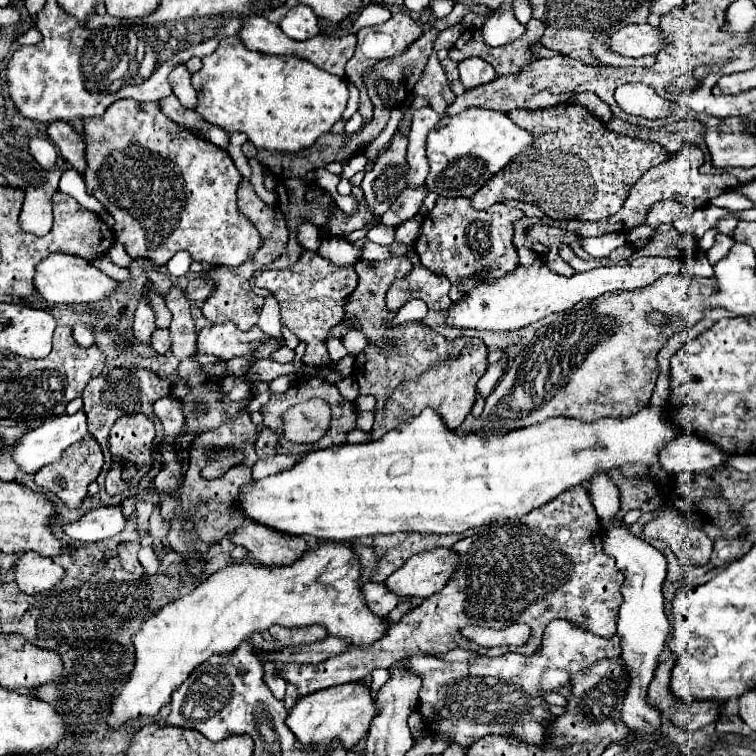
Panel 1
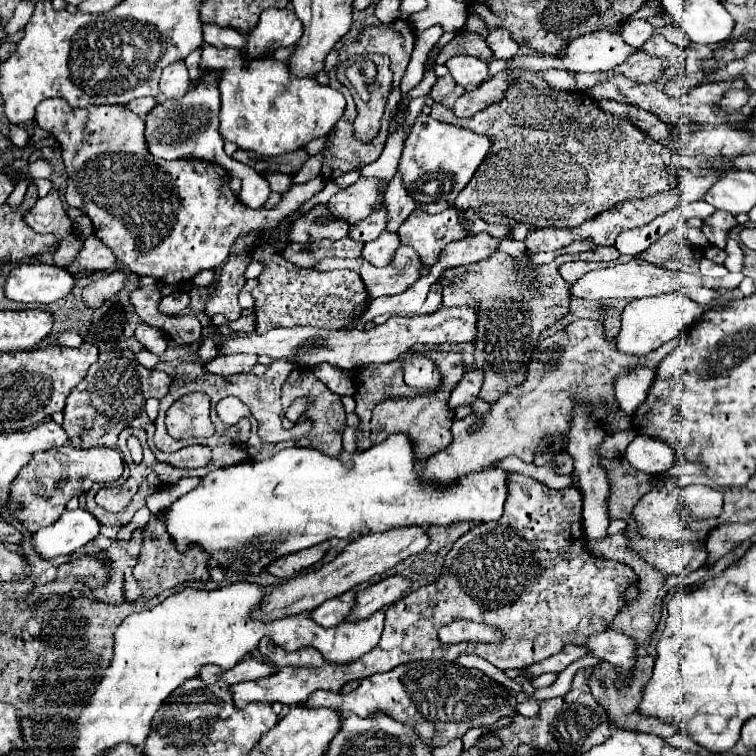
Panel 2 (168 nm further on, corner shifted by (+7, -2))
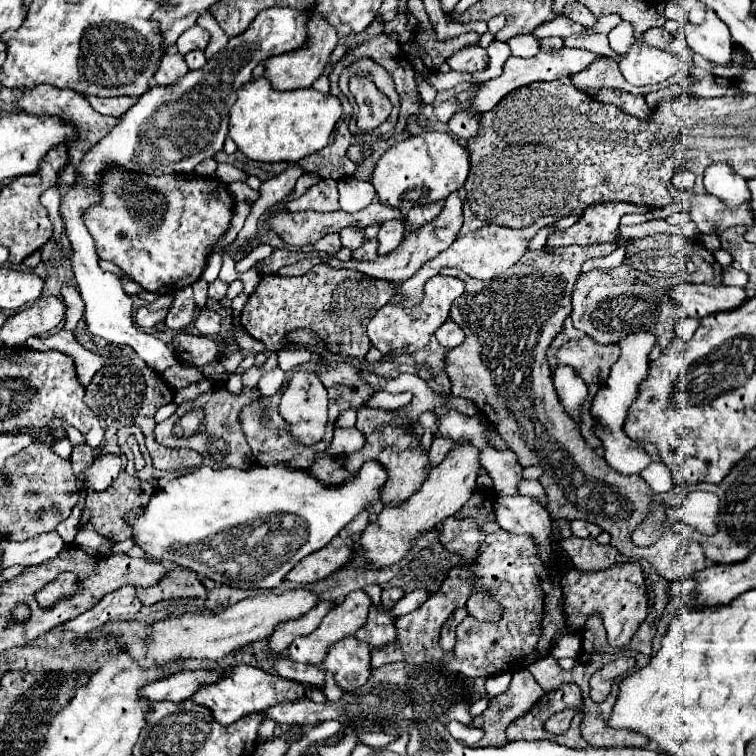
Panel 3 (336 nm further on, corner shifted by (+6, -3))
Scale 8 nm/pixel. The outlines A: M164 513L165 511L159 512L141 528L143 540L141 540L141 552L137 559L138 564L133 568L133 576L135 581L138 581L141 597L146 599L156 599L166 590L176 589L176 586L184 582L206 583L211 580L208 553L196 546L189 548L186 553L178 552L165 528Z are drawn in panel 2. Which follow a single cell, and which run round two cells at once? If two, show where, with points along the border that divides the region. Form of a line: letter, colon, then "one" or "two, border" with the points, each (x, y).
A: one

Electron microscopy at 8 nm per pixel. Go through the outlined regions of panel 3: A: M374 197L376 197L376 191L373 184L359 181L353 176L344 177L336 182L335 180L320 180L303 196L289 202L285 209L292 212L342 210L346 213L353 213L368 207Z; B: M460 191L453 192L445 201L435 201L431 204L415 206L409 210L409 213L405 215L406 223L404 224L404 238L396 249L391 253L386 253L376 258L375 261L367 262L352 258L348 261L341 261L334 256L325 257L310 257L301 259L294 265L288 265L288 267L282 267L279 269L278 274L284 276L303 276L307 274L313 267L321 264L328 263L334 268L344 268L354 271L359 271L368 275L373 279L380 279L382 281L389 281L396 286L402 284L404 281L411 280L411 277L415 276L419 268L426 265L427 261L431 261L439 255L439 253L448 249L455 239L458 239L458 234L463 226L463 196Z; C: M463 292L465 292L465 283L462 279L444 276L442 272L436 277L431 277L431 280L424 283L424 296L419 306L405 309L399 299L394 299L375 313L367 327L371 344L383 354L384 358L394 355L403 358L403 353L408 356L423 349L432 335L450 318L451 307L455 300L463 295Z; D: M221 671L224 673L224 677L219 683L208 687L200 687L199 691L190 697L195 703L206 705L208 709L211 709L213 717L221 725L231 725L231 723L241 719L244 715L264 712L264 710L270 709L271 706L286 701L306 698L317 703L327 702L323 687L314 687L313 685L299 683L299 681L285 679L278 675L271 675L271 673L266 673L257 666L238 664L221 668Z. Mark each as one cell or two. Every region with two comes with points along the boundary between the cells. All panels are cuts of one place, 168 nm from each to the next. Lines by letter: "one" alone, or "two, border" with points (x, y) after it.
A: two, border (336, 181), (338, 202), (341, 209)
B: two, border (444, 201), (441, 212), (435, 218), (405, 237)
C: one
D: one

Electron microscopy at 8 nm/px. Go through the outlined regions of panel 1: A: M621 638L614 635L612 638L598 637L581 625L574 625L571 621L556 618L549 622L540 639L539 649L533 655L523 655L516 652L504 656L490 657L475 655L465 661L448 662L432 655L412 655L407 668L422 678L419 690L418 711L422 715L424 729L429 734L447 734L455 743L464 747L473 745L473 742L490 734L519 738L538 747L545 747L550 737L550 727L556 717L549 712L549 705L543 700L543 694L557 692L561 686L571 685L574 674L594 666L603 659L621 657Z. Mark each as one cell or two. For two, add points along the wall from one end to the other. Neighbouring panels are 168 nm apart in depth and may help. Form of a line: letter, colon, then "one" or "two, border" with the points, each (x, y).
A: one

